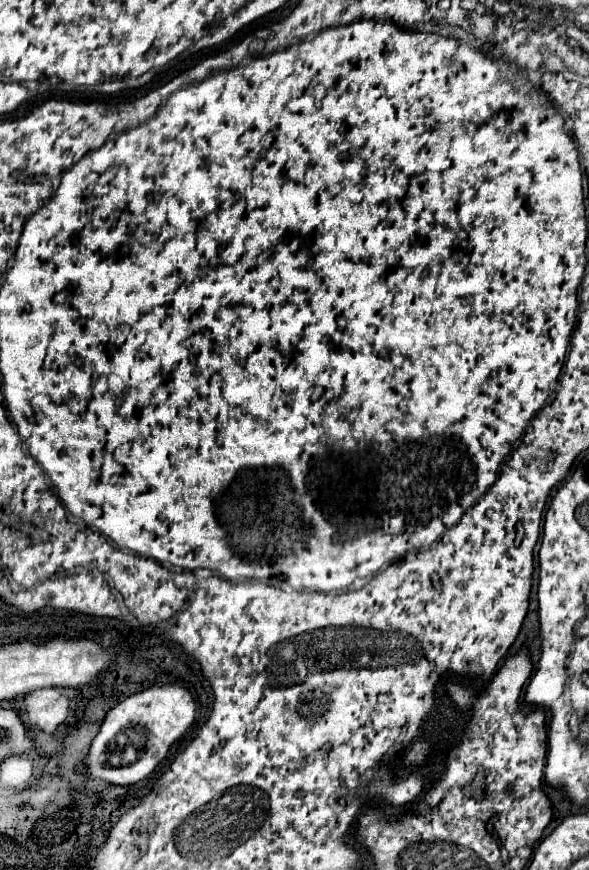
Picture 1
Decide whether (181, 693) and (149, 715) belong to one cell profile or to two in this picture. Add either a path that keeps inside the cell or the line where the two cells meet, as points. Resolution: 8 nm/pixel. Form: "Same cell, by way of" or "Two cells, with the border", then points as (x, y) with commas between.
Same cell, by way of (166, 709)

